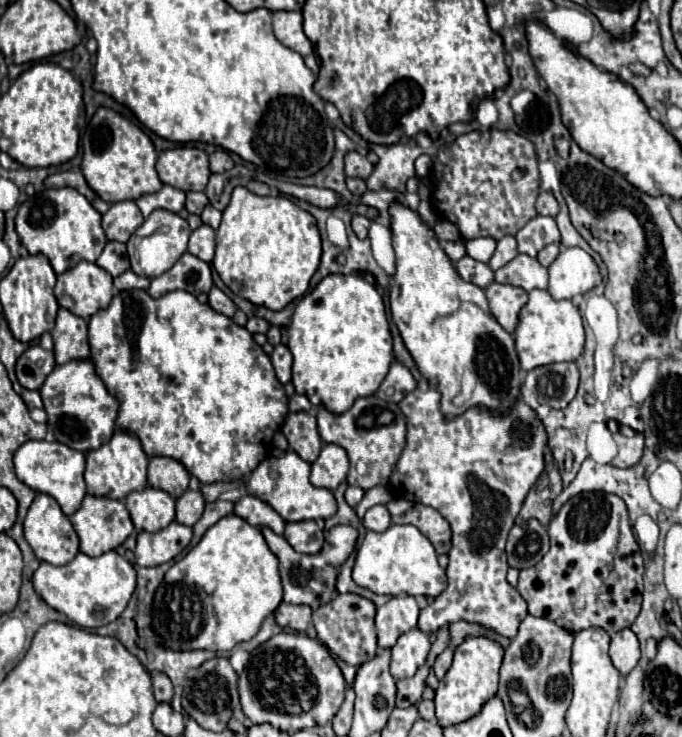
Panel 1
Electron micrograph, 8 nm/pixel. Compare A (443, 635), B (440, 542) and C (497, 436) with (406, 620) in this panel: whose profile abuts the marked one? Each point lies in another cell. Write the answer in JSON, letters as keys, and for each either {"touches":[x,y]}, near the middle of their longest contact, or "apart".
{"A":"apart","B":"apart","C":{"touches":[417,618]}}

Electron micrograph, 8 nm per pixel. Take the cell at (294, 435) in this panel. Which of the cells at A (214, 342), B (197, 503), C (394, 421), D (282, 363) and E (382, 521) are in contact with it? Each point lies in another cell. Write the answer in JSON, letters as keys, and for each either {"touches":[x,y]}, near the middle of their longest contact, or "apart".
{"A":{"touches":[283,422]},"B":"apart","C":{"touches":[317,427]},"D":"apart","E":"apart"}

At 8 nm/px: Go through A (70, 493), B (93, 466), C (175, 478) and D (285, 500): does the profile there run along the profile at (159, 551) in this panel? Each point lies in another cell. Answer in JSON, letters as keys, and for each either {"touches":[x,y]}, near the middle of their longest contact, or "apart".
{"A":"apart","B":"apart","C":"apart","D":"apart"}

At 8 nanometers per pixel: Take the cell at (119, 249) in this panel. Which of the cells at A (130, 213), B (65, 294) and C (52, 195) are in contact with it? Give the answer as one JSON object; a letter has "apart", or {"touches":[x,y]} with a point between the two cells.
{"A":{"touches":[117,241]},"B":{"touches":[104,269]},"C":{"touches":[101,252]}}

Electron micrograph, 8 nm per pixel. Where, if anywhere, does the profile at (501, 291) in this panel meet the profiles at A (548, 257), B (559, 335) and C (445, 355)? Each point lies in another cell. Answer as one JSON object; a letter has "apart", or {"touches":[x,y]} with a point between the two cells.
{"A":"apart","B":{"touches":[519,312]},"C":{"touches":[493,314]}}

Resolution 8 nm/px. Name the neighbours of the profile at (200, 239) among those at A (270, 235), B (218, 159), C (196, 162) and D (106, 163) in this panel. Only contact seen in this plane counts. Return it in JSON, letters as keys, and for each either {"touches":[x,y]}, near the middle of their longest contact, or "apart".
{"A":{"touches":[214,247]},"B":"apart","C":"apart","D":"apart"}

